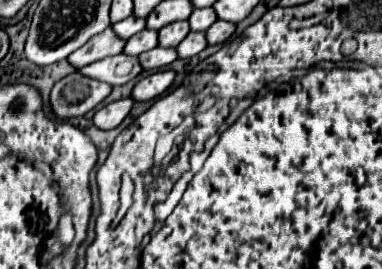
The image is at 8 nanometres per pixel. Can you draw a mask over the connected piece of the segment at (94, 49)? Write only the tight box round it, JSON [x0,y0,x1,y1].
[68,29,124,69]

